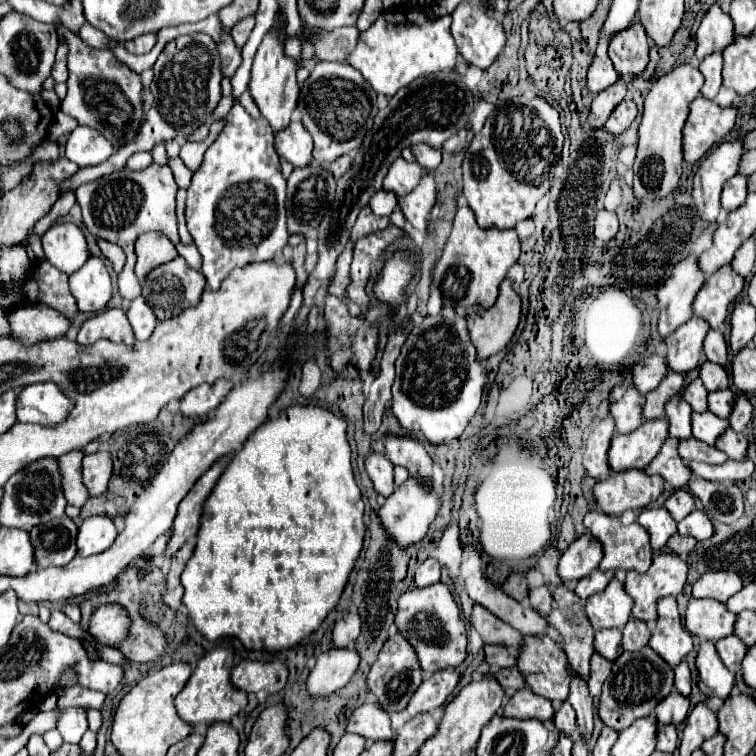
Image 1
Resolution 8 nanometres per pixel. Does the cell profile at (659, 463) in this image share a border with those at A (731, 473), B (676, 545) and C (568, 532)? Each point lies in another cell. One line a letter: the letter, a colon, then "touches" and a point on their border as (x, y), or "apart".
A: touches (690, 469)
B: apart
C: apart

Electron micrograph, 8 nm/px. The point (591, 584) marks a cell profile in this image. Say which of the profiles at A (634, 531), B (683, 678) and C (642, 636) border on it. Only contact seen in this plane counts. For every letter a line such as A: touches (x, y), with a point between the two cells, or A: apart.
A: touches (605, 570)
B: apart
C: apart

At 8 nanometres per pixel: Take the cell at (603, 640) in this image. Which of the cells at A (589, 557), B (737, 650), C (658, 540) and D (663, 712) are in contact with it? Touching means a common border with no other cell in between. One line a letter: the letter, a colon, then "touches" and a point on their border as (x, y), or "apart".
A: apart
B: apart
C: apart
D: apart

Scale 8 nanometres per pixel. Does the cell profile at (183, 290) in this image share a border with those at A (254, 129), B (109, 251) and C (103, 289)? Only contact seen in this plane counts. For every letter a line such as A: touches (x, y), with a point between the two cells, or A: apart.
A: touches (204, 277)
B: apart
C: apart

